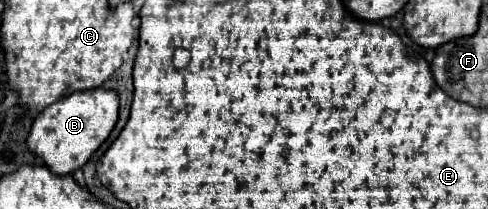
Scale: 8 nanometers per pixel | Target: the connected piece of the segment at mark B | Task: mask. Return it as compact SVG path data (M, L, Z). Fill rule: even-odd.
M85 89L75 91L67 97L61 97L53 105L45 107L33 121L31 133L27 137L27 147L43 157L45 165L53 173L69 175L75 169L81 169L89 157L101 147L117 123L119 99L113 89Z

